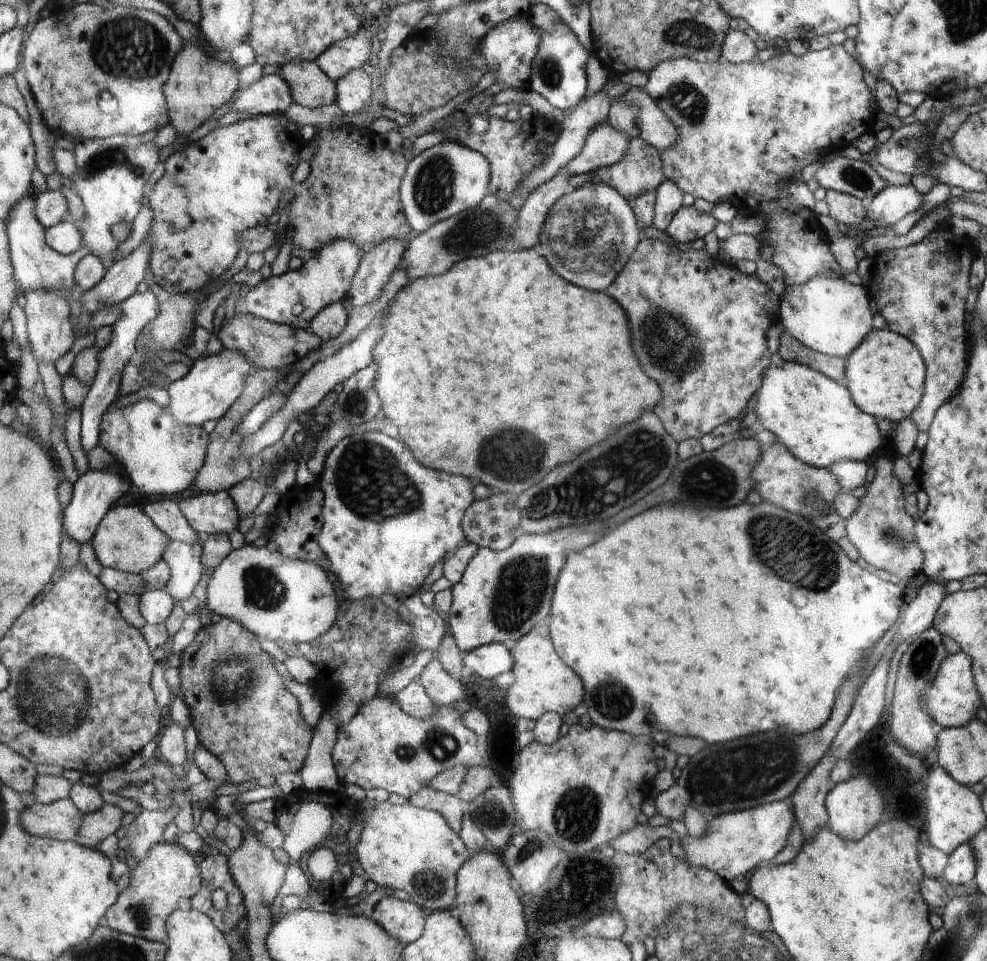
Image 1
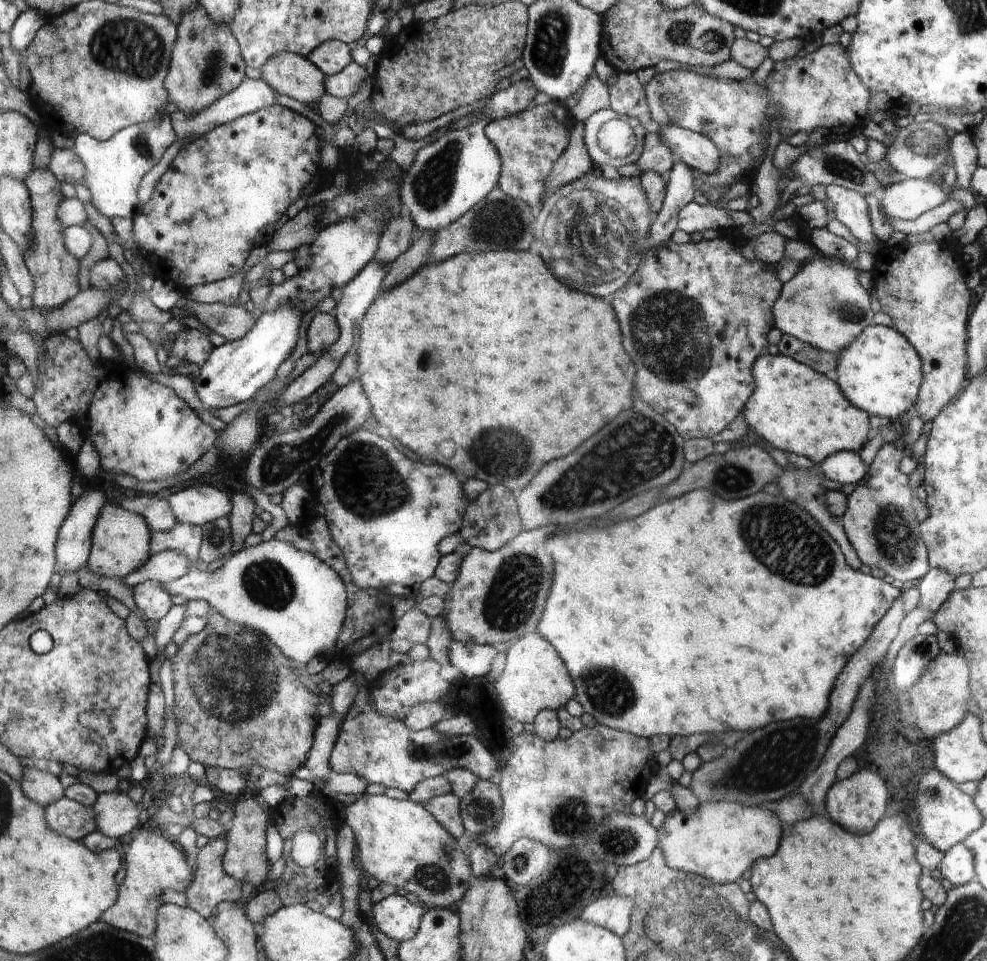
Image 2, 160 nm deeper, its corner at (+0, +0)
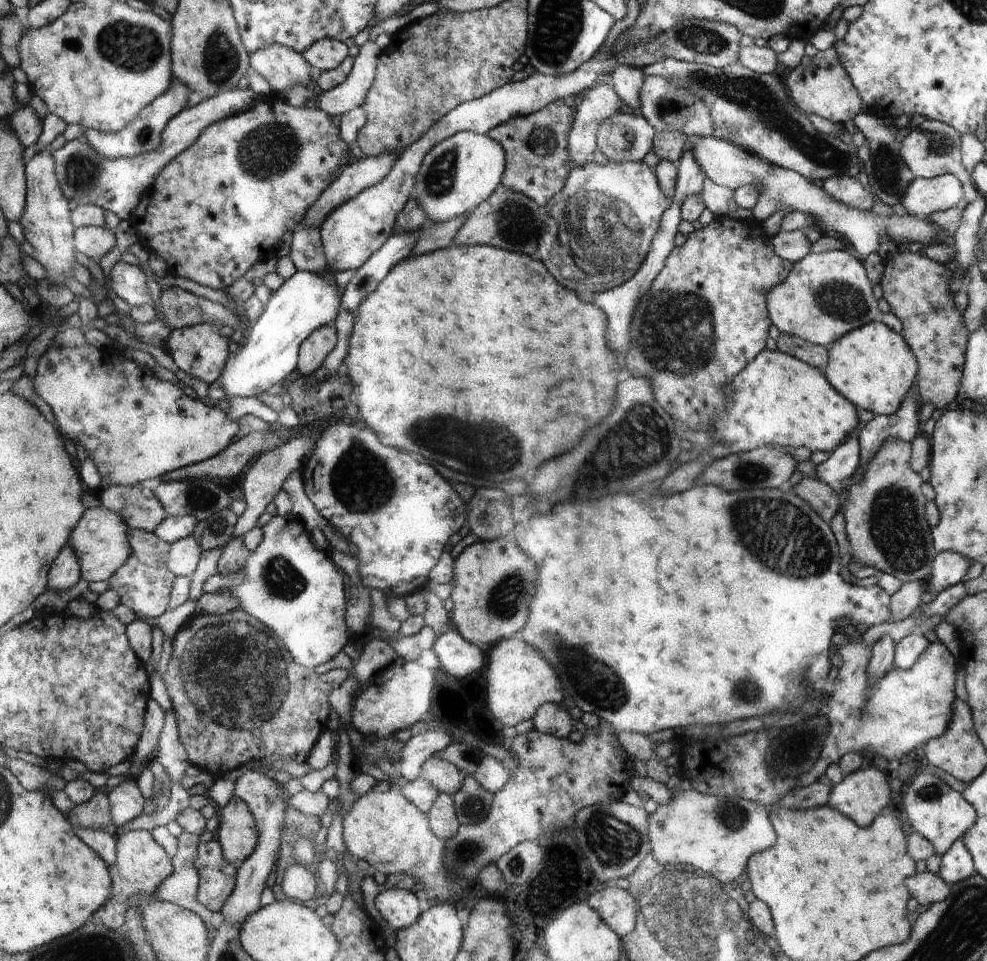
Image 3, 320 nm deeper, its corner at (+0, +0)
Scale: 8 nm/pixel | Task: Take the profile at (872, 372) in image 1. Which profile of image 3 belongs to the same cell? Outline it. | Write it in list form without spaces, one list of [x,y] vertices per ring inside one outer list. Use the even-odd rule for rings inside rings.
[[[872,321],[847,332],[829,347],[826,366],[822,368],[827,381],[857,409],[875,415],[891,415],[914,391],[918,363],[903,336],[882,321]]]

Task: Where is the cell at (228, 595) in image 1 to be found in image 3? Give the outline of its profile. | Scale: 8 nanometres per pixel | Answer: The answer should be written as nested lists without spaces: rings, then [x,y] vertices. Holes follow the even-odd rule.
[[[276,514],[261,529],[261,542],[248,555],[243,572],[239,575],[217,572],[205,582],[203,592],[232,592],[244,612],[284,638],[284,646],[292,650],[296,663],[315,669],[334,658],[348,642],[344,576],[326,552],[314,547],[310,540],[311,531],[302,519],[292,514],[285,517]],[[252,602],[258,604],[262,612],[250,612]]]

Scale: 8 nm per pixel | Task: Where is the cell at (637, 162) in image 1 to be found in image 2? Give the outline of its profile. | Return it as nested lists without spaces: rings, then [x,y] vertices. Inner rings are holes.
[[[650,129],[644,139],[642,154],[636,164],[640,166],[642,172],[653,170],[662,175],[670,172],[675,163],[676,156],[671,148],[663,142],[654,129]]]

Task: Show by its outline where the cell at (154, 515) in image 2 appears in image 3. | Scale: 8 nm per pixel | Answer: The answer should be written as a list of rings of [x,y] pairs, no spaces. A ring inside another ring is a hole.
[[[146,483],[109,485],[99,497],[104,507],[122,516],[128,528],[152,532],[167,517],[162,504]]]

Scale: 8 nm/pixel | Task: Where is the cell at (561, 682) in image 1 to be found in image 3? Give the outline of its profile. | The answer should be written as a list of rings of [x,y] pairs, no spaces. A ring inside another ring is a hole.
[[[524,640],[500,641],[488,654],[488,666],[484,670],[487,704],[504,726],[516,726],[518,722],[533,719],[544,704],[562,702],[564,690],[556,670]]]

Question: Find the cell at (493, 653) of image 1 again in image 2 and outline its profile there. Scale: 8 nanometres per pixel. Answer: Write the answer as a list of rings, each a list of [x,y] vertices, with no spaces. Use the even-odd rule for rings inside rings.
[[[453,639],[448,647],[449,663],[466,678],[478,678],[492,670],[496,649],[492,645],[463,643]]]

